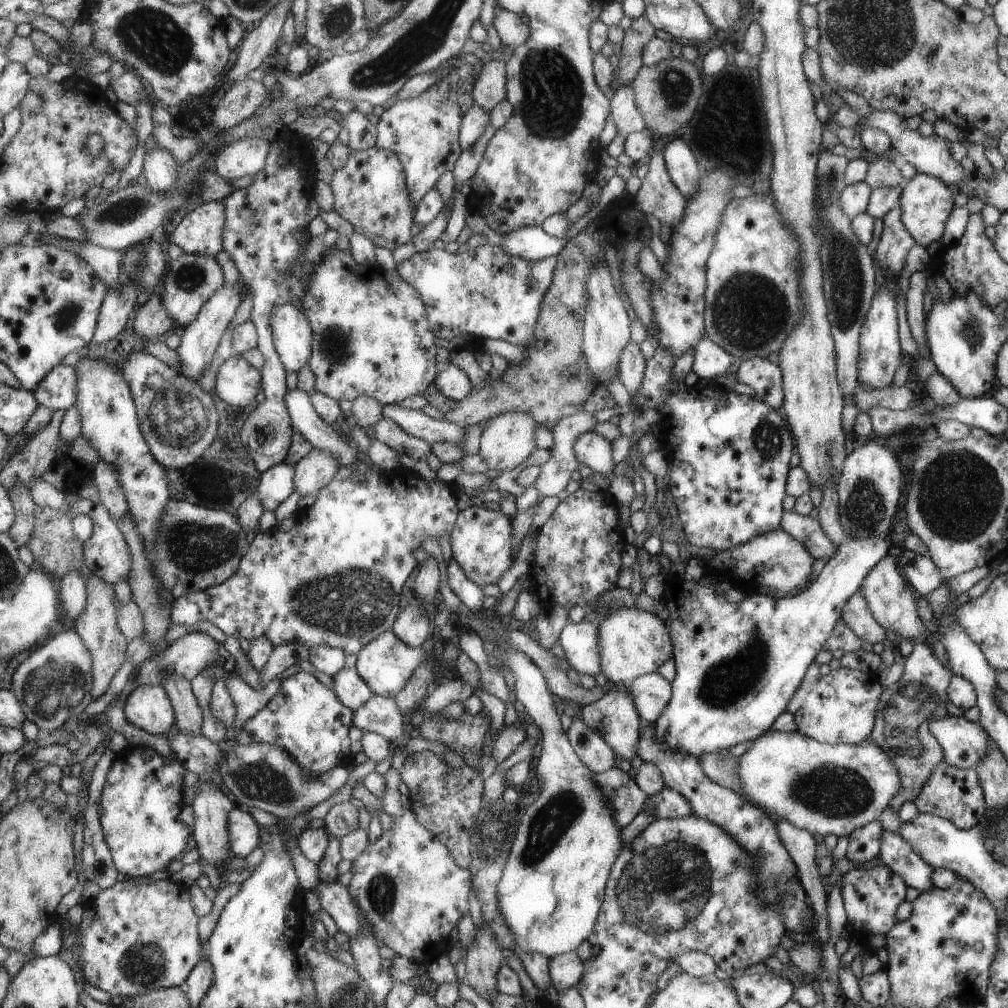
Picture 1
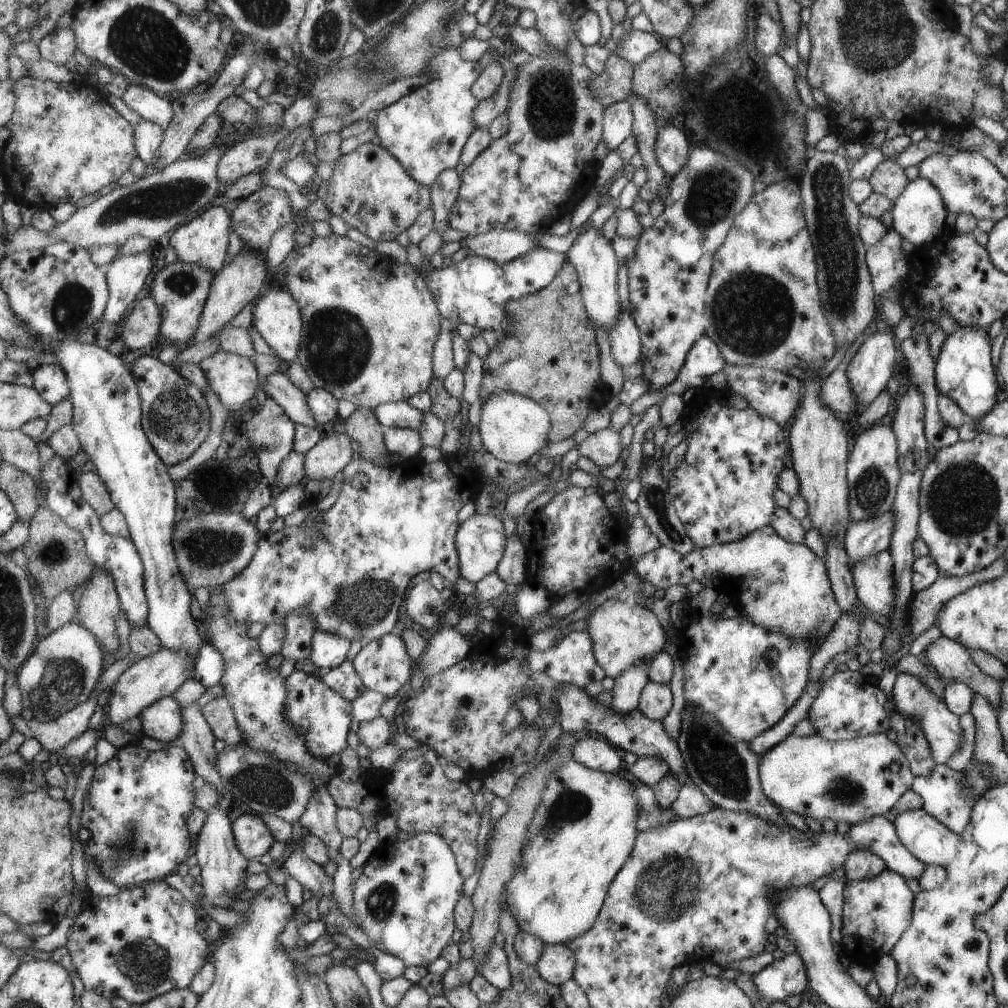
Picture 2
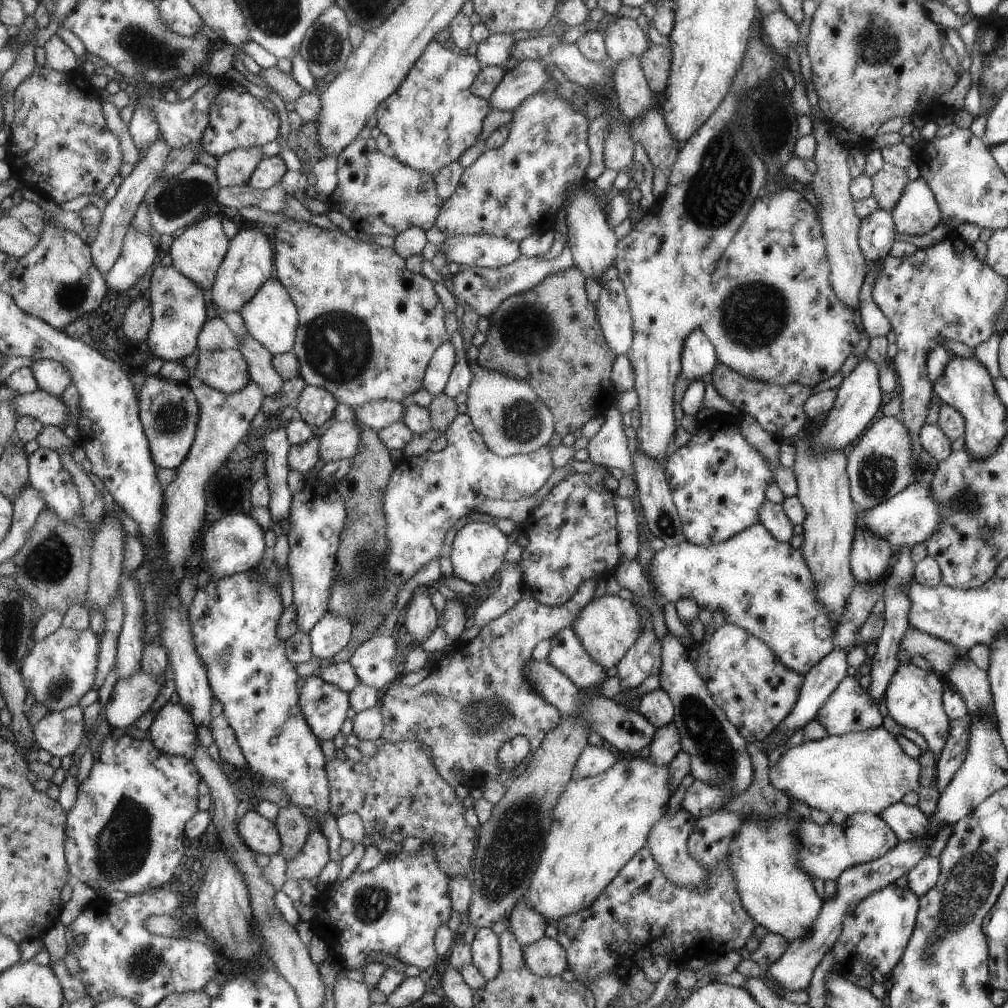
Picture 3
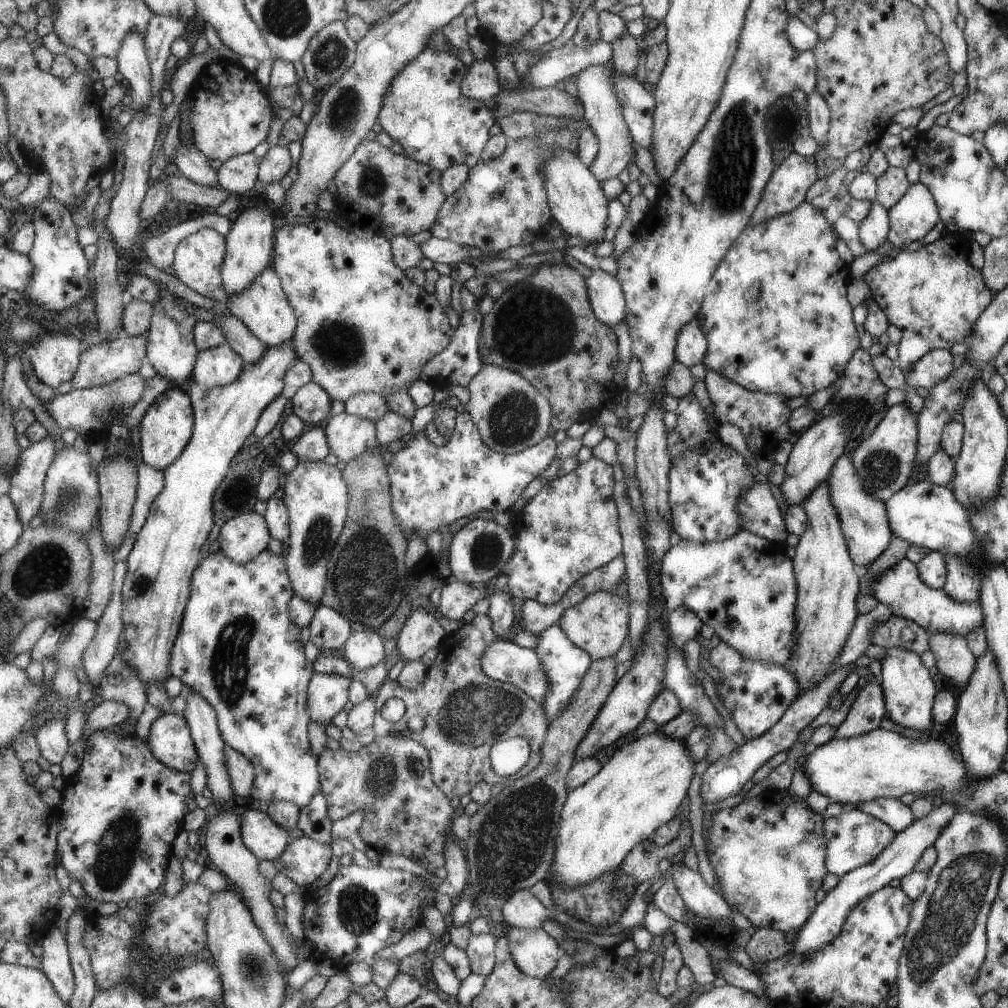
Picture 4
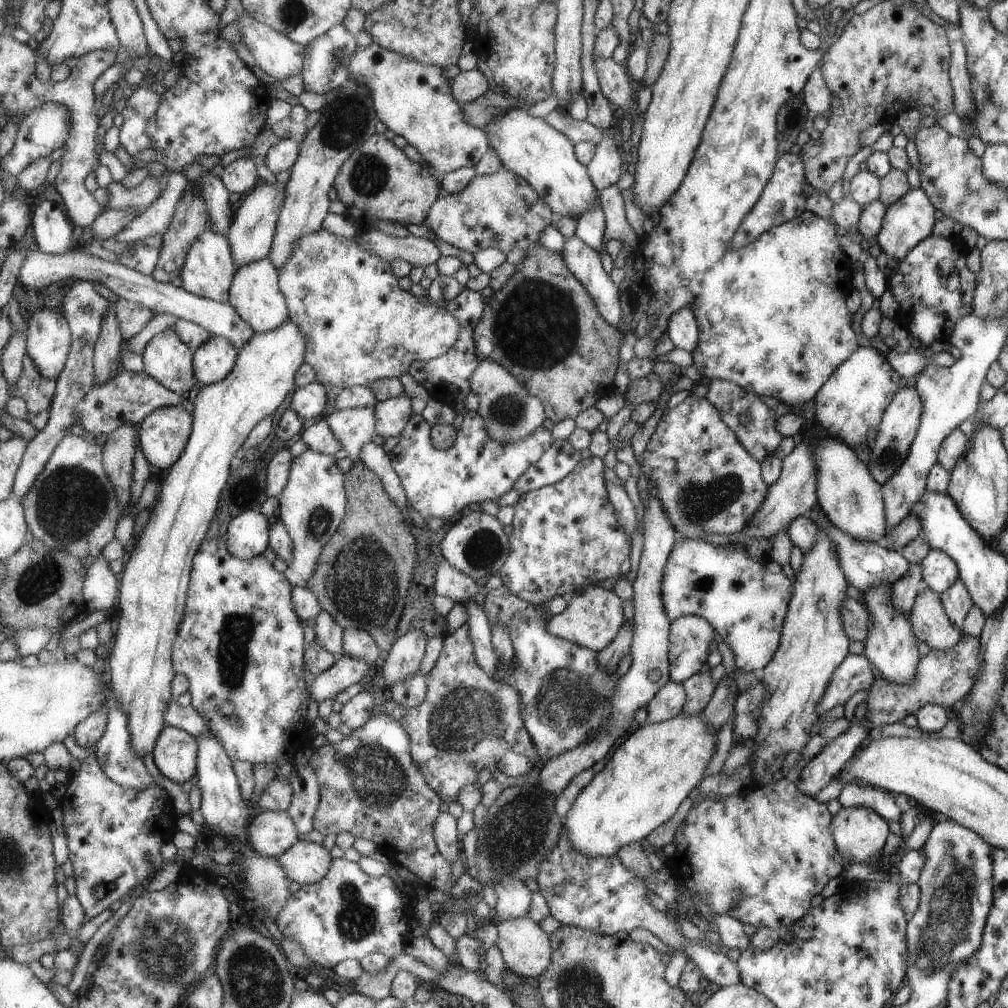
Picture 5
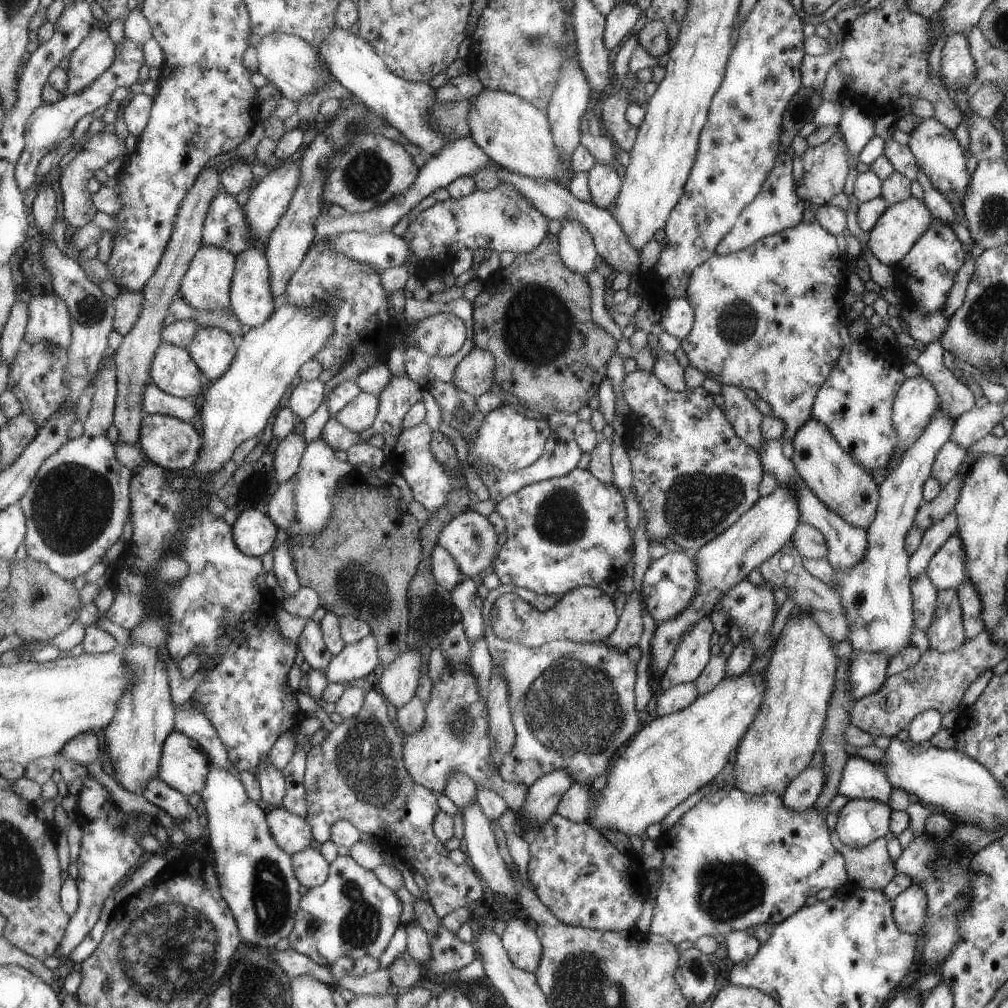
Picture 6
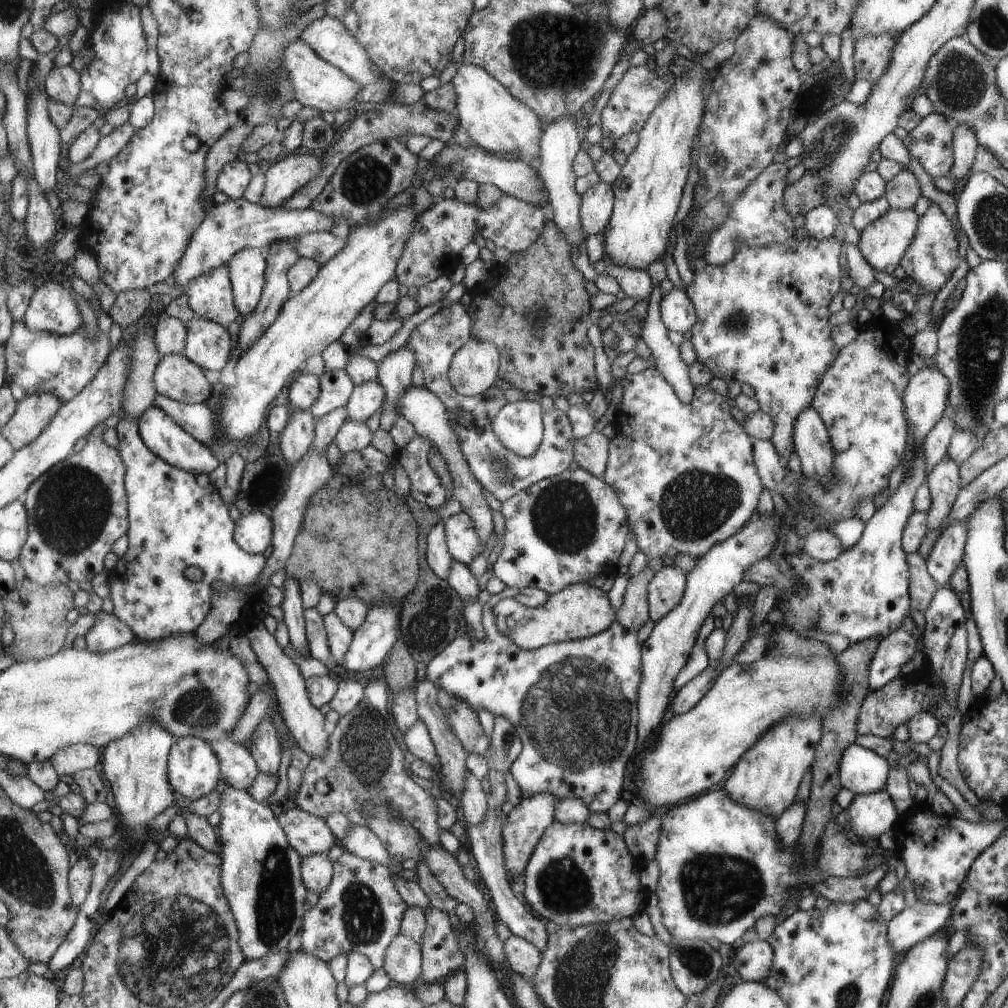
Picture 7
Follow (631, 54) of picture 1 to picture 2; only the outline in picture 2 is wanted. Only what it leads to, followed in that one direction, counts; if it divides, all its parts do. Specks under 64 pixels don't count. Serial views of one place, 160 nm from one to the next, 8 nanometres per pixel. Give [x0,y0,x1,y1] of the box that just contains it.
[591,54,633,108]

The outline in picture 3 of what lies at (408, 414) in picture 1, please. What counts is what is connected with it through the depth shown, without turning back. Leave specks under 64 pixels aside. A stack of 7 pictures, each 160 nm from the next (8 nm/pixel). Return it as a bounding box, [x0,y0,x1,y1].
[354,399,406,432]

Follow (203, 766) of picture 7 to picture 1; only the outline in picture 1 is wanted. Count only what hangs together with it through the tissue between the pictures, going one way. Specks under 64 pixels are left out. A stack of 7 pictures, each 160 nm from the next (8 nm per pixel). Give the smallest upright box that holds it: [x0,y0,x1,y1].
[125,685,176,734]

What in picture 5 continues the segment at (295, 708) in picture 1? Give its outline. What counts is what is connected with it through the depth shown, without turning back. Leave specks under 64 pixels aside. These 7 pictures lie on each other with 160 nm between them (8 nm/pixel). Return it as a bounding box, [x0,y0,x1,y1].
[309,655,374,702]

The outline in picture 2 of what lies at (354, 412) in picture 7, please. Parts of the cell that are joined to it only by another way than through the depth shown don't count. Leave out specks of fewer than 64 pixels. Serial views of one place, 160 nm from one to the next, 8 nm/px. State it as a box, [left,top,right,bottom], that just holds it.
[305,432,356,480]

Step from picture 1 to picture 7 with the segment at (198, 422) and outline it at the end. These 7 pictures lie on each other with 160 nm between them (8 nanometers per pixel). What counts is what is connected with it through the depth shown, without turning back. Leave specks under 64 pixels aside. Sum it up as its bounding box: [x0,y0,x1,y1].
[140,406,219,474]

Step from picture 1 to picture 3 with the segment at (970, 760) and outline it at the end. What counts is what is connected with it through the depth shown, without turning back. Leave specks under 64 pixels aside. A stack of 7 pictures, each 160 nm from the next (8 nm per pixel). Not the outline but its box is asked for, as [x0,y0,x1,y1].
[884,663,950,756]

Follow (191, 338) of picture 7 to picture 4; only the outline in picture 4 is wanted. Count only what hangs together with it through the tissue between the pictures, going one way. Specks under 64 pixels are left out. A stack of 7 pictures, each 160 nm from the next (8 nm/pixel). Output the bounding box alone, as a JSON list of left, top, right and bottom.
[192,344,246,389]

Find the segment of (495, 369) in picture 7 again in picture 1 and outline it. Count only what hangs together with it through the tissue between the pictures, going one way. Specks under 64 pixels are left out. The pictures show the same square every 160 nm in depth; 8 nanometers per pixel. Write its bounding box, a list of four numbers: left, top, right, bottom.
[479,411,535,470]

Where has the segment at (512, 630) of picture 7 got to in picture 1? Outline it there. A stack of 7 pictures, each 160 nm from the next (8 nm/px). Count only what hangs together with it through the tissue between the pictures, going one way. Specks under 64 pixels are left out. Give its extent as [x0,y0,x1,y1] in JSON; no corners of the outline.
[599,607,673,685]

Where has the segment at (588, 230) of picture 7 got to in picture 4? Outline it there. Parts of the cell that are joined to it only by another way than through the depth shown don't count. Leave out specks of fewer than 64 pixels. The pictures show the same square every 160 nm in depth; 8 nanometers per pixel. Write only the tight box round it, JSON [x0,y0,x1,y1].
[575,65,635,182]

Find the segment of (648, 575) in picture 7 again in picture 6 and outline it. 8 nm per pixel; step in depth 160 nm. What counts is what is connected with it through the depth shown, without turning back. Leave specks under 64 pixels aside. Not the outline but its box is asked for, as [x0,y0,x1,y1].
[607,591,643,653]

